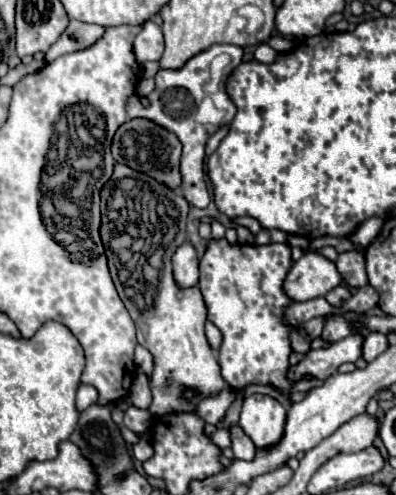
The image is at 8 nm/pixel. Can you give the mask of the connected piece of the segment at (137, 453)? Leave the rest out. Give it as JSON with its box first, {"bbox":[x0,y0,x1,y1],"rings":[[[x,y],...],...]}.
{"bbox":[133,440,153,460],"rings":[[[141,440],[139,444],[135,444],[133,446],[133,458],[135,460],[147,460],[147,458],[151,458],[151,454],[153,454],[153,446],[151,446],[151,442],[147,442],[147,440]]]}

